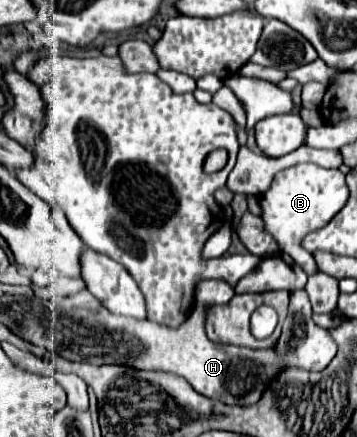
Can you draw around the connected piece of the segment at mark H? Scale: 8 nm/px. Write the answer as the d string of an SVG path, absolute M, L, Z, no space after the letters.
M220 279L200 281L196 287L198 303L194 313L178 329L158 325L152 321L136 321L134 317L118 317L108 313L88 289L76 295L62 297L62 309L56 321L56 343L62 357L70 361L84 361L92 365L126 365L134 369L162 369L184 377L200 395L218 399L228 405L256 403L268 383L286 365L302 367L306 371L322 371L336 355L336 341L328 329L322 329L312 319L312 309L306 291L292 291L288 315L282 325L282 335L272 349L244 349L234 345L218 345L206 337L204 307L206 303L228 303L234 297L230 283Z

